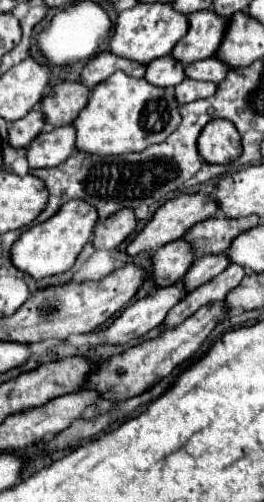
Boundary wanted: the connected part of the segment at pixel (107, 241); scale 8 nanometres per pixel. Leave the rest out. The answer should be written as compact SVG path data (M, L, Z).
M125 208L115 212L113 216L101 220L95 228L93 244L95 248L115 248L123 244L137 228L137 216L133 208Z

